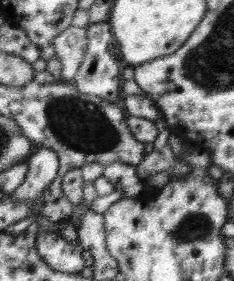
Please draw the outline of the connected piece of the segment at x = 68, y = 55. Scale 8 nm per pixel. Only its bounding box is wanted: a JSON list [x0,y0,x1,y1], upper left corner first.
[54,26,87,83]

